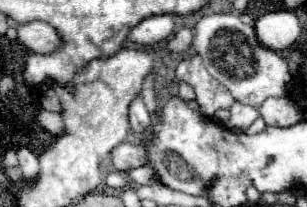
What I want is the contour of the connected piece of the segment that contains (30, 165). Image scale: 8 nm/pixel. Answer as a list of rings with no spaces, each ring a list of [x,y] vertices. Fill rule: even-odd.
[[[22,145],[20,151],[18,151],[18,165],[22,169],[24,179],[36,179],[36,175],[38,175],[38,159],[32,153],[32,149],[28,149],[26,145]]]

